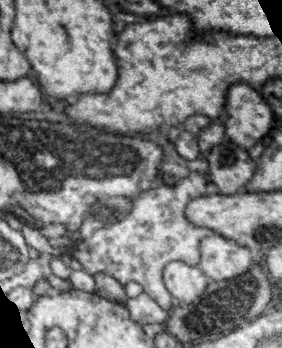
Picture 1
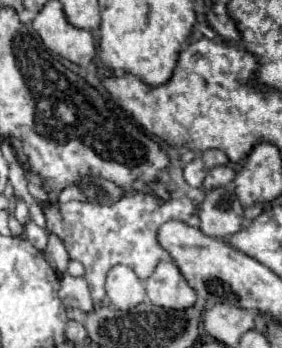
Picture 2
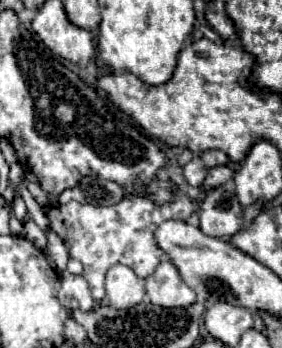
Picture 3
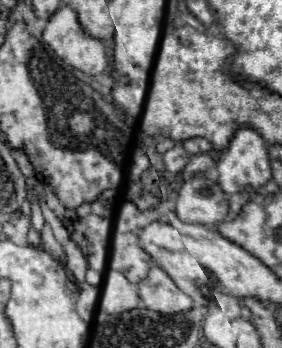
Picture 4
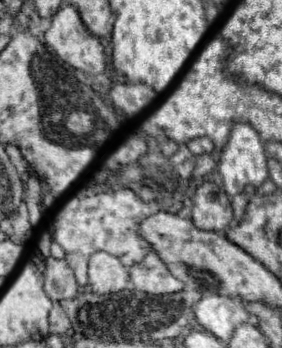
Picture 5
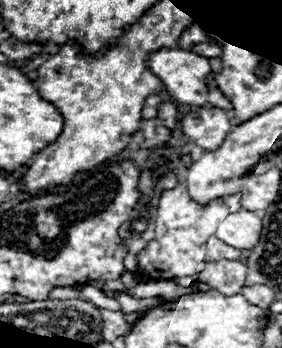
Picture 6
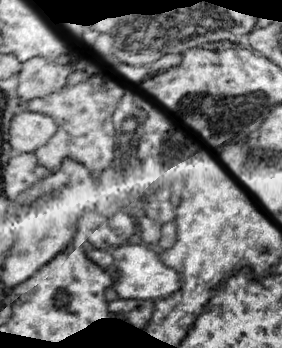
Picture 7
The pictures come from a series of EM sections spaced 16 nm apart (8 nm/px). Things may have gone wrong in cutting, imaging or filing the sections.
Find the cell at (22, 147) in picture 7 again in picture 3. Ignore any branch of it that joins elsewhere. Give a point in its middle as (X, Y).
(125, 290)

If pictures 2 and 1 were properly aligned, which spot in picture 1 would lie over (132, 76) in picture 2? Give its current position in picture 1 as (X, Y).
(84, 94)

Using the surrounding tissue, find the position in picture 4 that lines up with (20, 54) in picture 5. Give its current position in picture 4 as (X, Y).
(17, 53)

